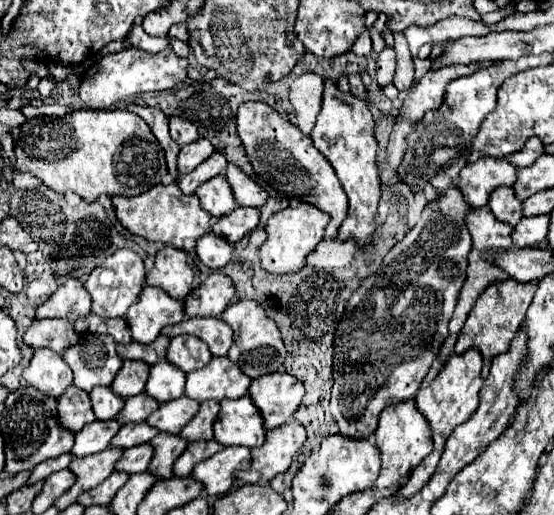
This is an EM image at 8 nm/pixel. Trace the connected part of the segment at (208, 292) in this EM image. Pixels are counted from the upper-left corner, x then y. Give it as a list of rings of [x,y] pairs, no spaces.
[[[212,273],[184,301],[188,317],[220,317],[234,297],[234,283],[228,275]]]

